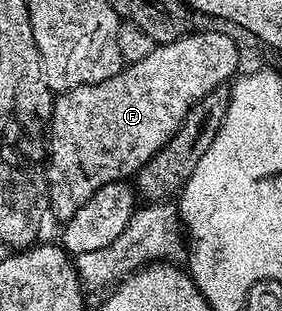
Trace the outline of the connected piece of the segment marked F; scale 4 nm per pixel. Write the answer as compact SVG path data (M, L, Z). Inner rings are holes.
M192 31L188 33L187 36L177 39L168 45L156 45L153 51L149 51L149 55L145 59L130 62L120 73L113 75L109 79L105 79L101 83L82 85L76 89L69 89L65 93L58 94L58 96L54 98L51 107L47 159L45 162L47 167L47 196L49 198L50 212L55 212L56 215L59 216L58 220L60 222L68 221L101 187L105 187L114 181L134 178L139 170L143 168L143 165L149 163L149 159L153 155L157 155L157 151L161 151L169 138L179 130L181 123L187 119L191 108L201 99L205 99L209 95L209 91L213 91L214 88L219 86L226 86L228 82L236 76L235 68L237 68L238 65L239 45L229 34L198 33L198 31Z

